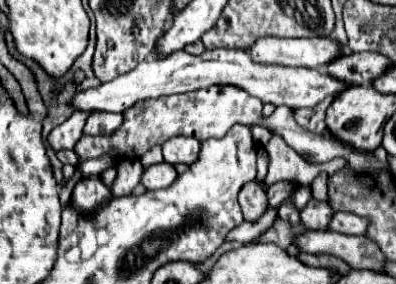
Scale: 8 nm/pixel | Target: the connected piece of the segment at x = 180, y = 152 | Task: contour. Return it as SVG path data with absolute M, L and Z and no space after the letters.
M175 136L163 144L163 156L165 156L165 162L169 164L177 164L177 162L193 164L199 158L199 148L201 144L195 138Z

